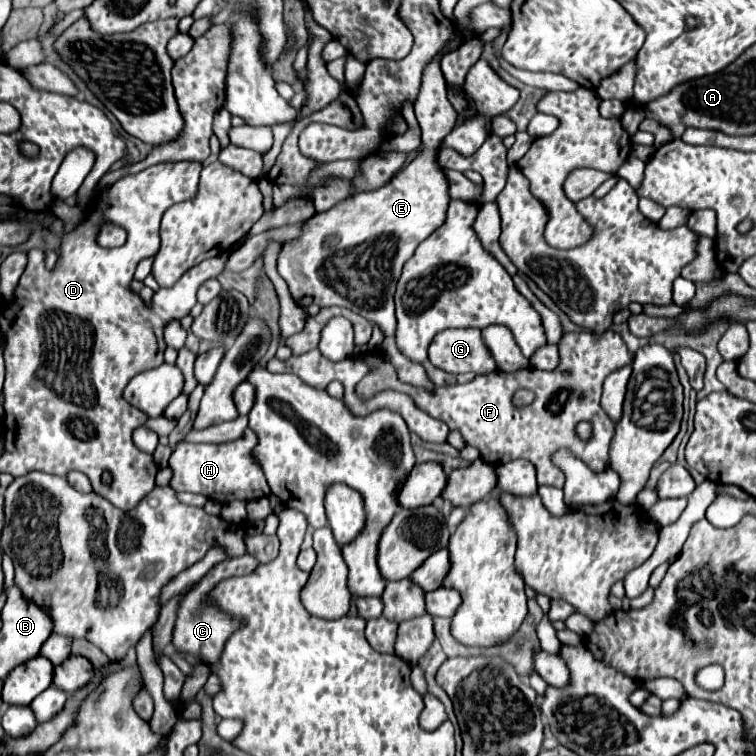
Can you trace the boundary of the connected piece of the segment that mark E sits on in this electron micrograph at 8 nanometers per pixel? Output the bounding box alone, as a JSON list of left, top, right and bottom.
[277,31,467,337]

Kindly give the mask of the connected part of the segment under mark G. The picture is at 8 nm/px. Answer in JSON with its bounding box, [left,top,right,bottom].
[428,329,497,373]

